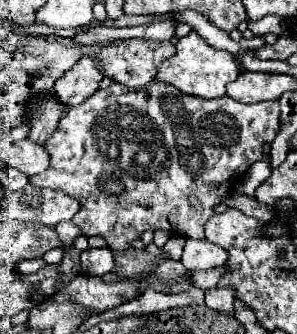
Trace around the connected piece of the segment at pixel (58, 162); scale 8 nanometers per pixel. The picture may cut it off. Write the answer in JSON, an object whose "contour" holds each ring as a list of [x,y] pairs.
{"contour":[[[114,83],[110,89],[100,89],[98,93],[94,93],[90,99],[86,99],[82,105],[72,107],[62,119],[58,129],[52,133],[52,137],[46,141],[46,151],[50,155],[50,167],[40,173],[30,177],[30,183],[34,187],[50,187],[50,189],[60,189],[66,195],[74,197],[80,201],[80,209],[74,215],[72,223],[80,227],[80,231],[84,235],[100,235],[102,239],[106,239],[106,247],[112,251],[128,251],[132,249],[134,241],[140,241],[144,231],[166,231],[172,235],[182,235],[182,237],[190,237],[190,239],[204,239],[204,225],[206,221],[214,215],[214,209],[222,203],[222,197],[230,193],[230,189],[234,187],[236,179],[244,177],[246,169],[258,161],[262,157],[262,145],[266,143],[266,135],[270,133],[270,141],[276,137],[280,127],[280,117],[278,117],[278,101],[262,101],[262,103],[254,103],[254,105],[244,105],[238,103],[230,97],[216,97],[216,99],[198,99],[198,97],[190,97],[184,93],[178,93],[172,85],[164,85],[164,83],[150,83],[142,89],[126,89],[126,85],[118,85]]]}

